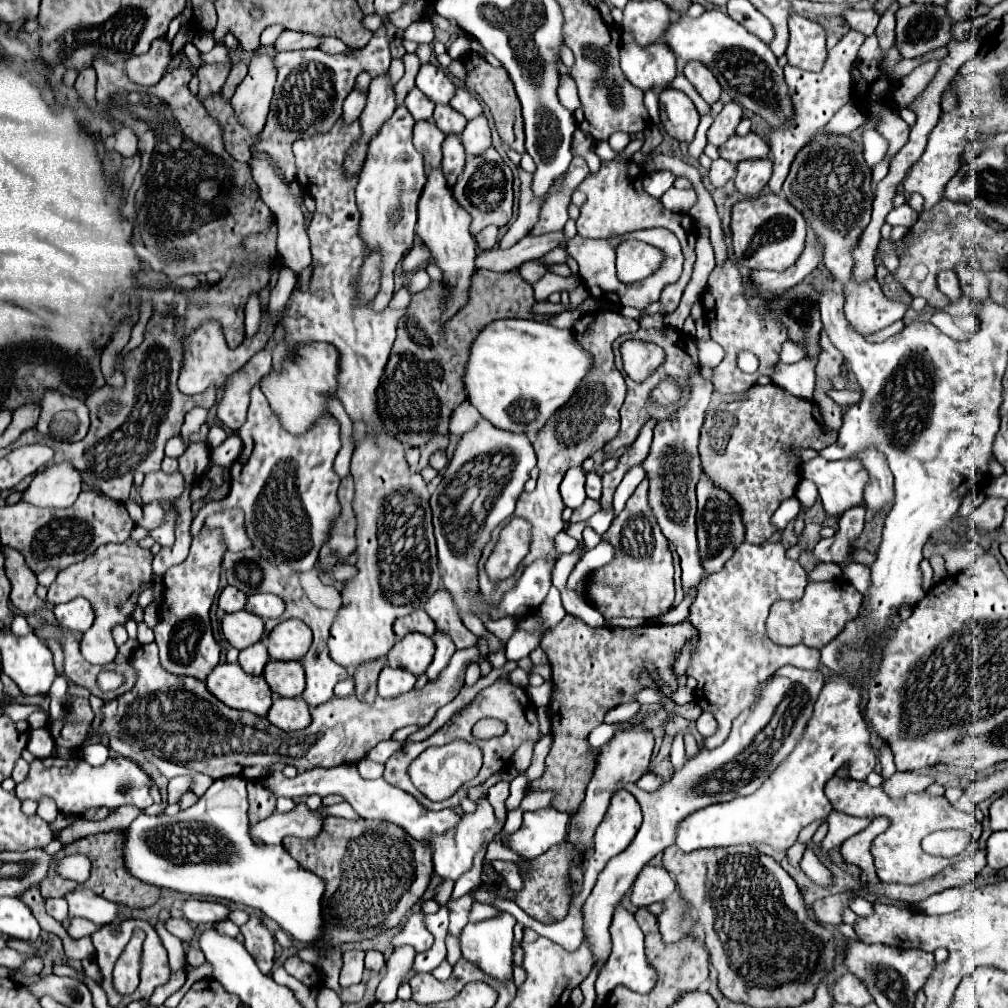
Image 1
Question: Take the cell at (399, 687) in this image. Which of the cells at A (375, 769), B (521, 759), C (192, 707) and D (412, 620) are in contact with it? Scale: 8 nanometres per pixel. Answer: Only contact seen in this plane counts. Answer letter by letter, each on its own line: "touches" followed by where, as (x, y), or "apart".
A: apart
B: apart
C: touches (396, 696)
D: apart

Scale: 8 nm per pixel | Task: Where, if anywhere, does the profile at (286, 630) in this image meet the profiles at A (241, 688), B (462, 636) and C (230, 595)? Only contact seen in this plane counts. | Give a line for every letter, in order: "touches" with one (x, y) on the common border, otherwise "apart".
A: apart
B: apart
C: apart

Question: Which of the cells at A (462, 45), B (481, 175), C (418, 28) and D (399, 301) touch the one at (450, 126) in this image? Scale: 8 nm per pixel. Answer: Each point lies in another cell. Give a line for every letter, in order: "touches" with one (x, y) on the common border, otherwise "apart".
A: apart
B: apart
C: apart
D: apart

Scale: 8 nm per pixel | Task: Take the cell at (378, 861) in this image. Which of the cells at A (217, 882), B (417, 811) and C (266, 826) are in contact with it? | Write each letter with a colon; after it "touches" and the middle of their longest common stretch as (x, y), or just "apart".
A: touches (323, 893)
B: touches (396, 825)
C: touches (301, 837)

